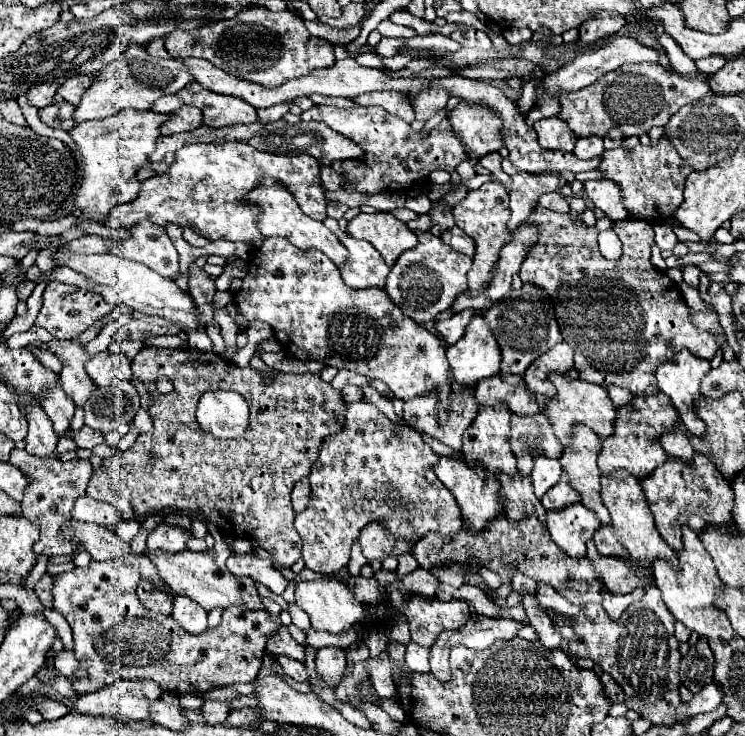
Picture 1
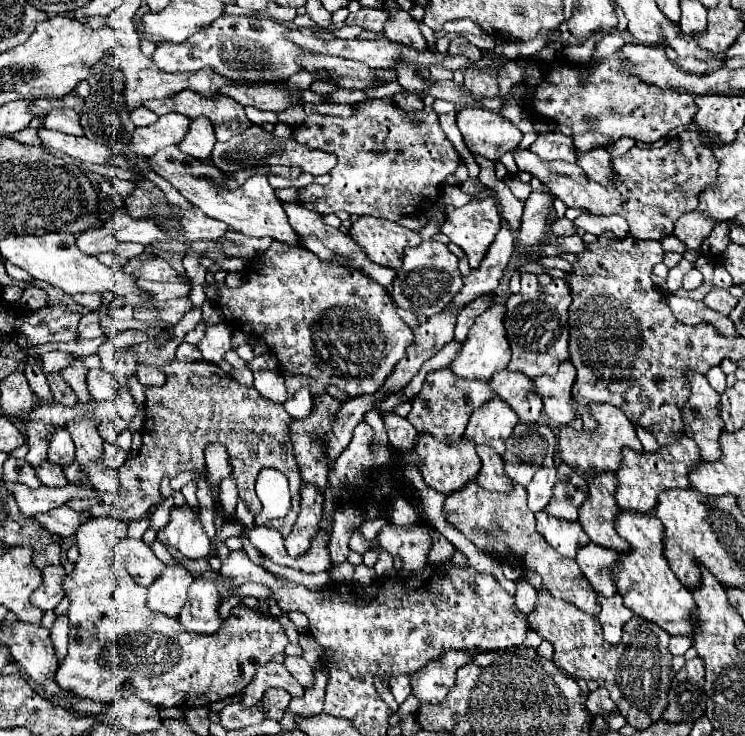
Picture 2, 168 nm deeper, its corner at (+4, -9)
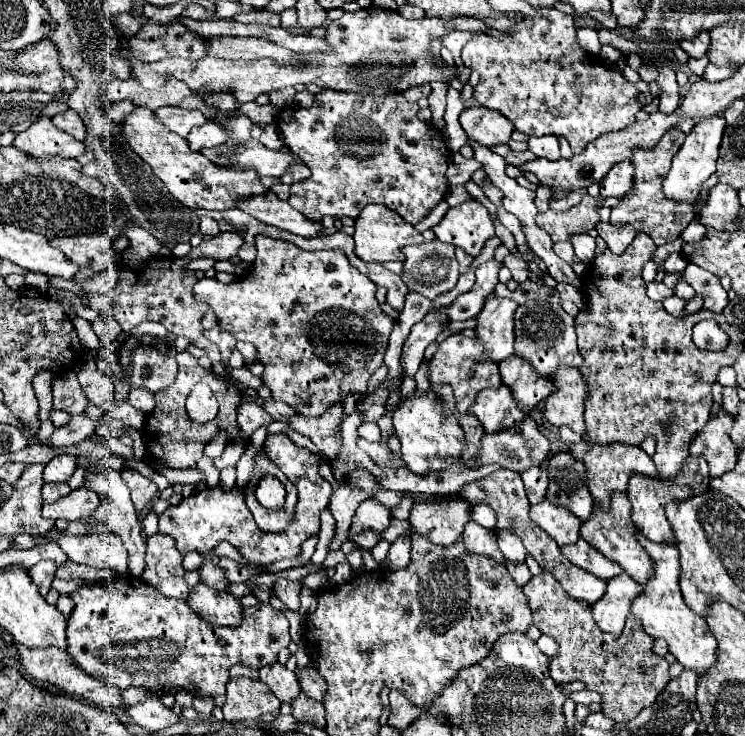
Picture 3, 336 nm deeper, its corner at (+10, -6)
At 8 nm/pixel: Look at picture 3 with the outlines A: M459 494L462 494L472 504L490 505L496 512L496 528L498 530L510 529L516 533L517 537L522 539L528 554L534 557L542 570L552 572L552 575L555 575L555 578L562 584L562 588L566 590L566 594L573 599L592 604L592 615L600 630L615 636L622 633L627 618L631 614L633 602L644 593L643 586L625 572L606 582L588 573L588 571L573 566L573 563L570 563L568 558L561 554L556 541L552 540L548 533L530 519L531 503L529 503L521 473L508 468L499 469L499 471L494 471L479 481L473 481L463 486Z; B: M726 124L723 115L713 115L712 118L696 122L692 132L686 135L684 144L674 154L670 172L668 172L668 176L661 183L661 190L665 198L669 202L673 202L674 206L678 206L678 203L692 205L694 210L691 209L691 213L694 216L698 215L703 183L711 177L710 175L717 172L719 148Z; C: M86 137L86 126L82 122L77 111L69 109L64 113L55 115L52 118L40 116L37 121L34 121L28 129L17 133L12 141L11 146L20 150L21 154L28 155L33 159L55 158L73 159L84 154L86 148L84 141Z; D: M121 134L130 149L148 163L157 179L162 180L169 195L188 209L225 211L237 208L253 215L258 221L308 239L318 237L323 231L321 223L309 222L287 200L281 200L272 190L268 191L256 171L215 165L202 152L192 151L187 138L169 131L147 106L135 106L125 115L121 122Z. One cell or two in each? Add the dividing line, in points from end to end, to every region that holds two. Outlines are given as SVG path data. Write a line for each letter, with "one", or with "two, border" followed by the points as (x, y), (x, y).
A: two, border (607, 582), (602, 596), (592, 604)
B: one
C: two, border (51, 118), (59, 128), (83, 142)
D: two, border (267, 191), (248, 196), (239, 196), (235, 200), (237, 207)

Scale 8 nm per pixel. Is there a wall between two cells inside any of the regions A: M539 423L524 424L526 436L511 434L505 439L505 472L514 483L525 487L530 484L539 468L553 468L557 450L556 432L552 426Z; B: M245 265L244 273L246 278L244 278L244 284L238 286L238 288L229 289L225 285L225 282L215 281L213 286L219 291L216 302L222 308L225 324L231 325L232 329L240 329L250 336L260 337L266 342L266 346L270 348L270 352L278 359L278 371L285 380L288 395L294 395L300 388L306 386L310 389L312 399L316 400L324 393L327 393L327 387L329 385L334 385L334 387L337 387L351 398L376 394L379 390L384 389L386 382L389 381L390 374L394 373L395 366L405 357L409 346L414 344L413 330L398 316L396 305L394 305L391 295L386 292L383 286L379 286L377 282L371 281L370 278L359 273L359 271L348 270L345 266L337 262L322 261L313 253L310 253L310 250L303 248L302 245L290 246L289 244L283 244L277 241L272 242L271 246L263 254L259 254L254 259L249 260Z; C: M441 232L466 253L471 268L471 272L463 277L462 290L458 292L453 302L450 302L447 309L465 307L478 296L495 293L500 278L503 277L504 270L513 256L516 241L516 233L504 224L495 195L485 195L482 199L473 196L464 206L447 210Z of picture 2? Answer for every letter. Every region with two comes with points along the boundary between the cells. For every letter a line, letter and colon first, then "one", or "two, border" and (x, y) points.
A: one
B: one
C: two, border (505, 225), (495, 234), (480, 264), (471, 270)

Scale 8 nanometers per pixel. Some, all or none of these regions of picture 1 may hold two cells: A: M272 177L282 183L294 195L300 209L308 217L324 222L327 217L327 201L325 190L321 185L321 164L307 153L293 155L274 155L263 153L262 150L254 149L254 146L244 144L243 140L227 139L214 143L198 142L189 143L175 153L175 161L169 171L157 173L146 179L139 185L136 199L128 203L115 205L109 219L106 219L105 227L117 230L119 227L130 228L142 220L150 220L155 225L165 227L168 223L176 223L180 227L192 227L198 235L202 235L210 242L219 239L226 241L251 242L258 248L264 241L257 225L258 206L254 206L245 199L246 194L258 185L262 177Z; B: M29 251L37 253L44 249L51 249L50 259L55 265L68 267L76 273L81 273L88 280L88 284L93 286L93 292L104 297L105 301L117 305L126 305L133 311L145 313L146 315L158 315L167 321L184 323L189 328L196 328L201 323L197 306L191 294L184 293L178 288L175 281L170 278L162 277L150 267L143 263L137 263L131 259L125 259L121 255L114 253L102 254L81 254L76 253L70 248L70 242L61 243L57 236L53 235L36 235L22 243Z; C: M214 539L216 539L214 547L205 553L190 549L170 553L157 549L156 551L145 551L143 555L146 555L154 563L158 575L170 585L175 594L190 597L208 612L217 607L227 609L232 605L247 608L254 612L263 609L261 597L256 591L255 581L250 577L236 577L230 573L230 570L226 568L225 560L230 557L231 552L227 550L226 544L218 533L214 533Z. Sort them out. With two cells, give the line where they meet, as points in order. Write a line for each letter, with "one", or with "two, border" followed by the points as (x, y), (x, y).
A: one
B: one
C: one

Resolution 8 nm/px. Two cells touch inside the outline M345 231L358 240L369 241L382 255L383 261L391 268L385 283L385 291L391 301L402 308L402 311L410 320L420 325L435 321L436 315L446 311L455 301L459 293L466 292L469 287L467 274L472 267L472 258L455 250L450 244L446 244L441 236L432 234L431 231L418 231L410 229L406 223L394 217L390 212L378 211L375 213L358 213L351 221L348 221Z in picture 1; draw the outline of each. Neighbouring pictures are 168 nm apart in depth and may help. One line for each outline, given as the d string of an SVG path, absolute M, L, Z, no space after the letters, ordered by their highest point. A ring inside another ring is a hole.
M390 212L358 213L345 231L358 240L369 241L391 268L401 253L418 244L418 235Z
M418 231L417 235L418 244L401 253L401 257L391 267L385 291L410 320L423 326L435 321L436 315L449 309L459 293L468 290L467 274L472 267L472 258L455 250L441 236L434 235L431 231Z

